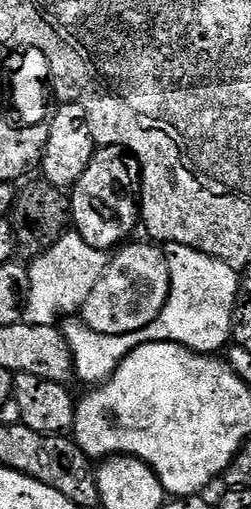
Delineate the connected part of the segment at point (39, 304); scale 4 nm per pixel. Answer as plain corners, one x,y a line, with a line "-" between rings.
75,231
66,232
55,247
51,247
42,257
32,258
29,270
29,296
25,298
26,325
57,325
60,317
68,313
76,314
79,303
99,283
110,258
106,250
91,247

